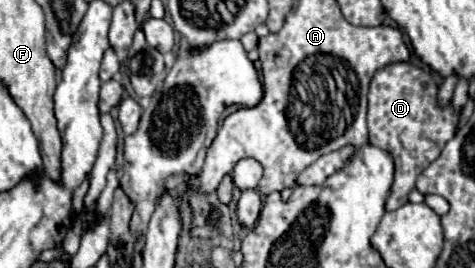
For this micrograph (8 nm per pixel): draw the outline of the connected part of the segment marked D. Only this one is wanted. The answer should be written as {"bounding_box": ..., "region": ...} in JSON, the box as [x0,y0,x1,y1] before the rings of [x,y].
{"bounding_box":[369,62,459,210],"region":[[[399,62],[379,70],[369,88],[369,138],[371,144],[389,152],[395,160],[395,180],[385,200],[385,210],[397,210],[409,202],[409,192],[415,188],[417,176],[441,154],[443,140],[449,140],[457,132],[459,116],[453,112],[453,104],[441,106],[437,102],[439,86],[431,72]]]}

